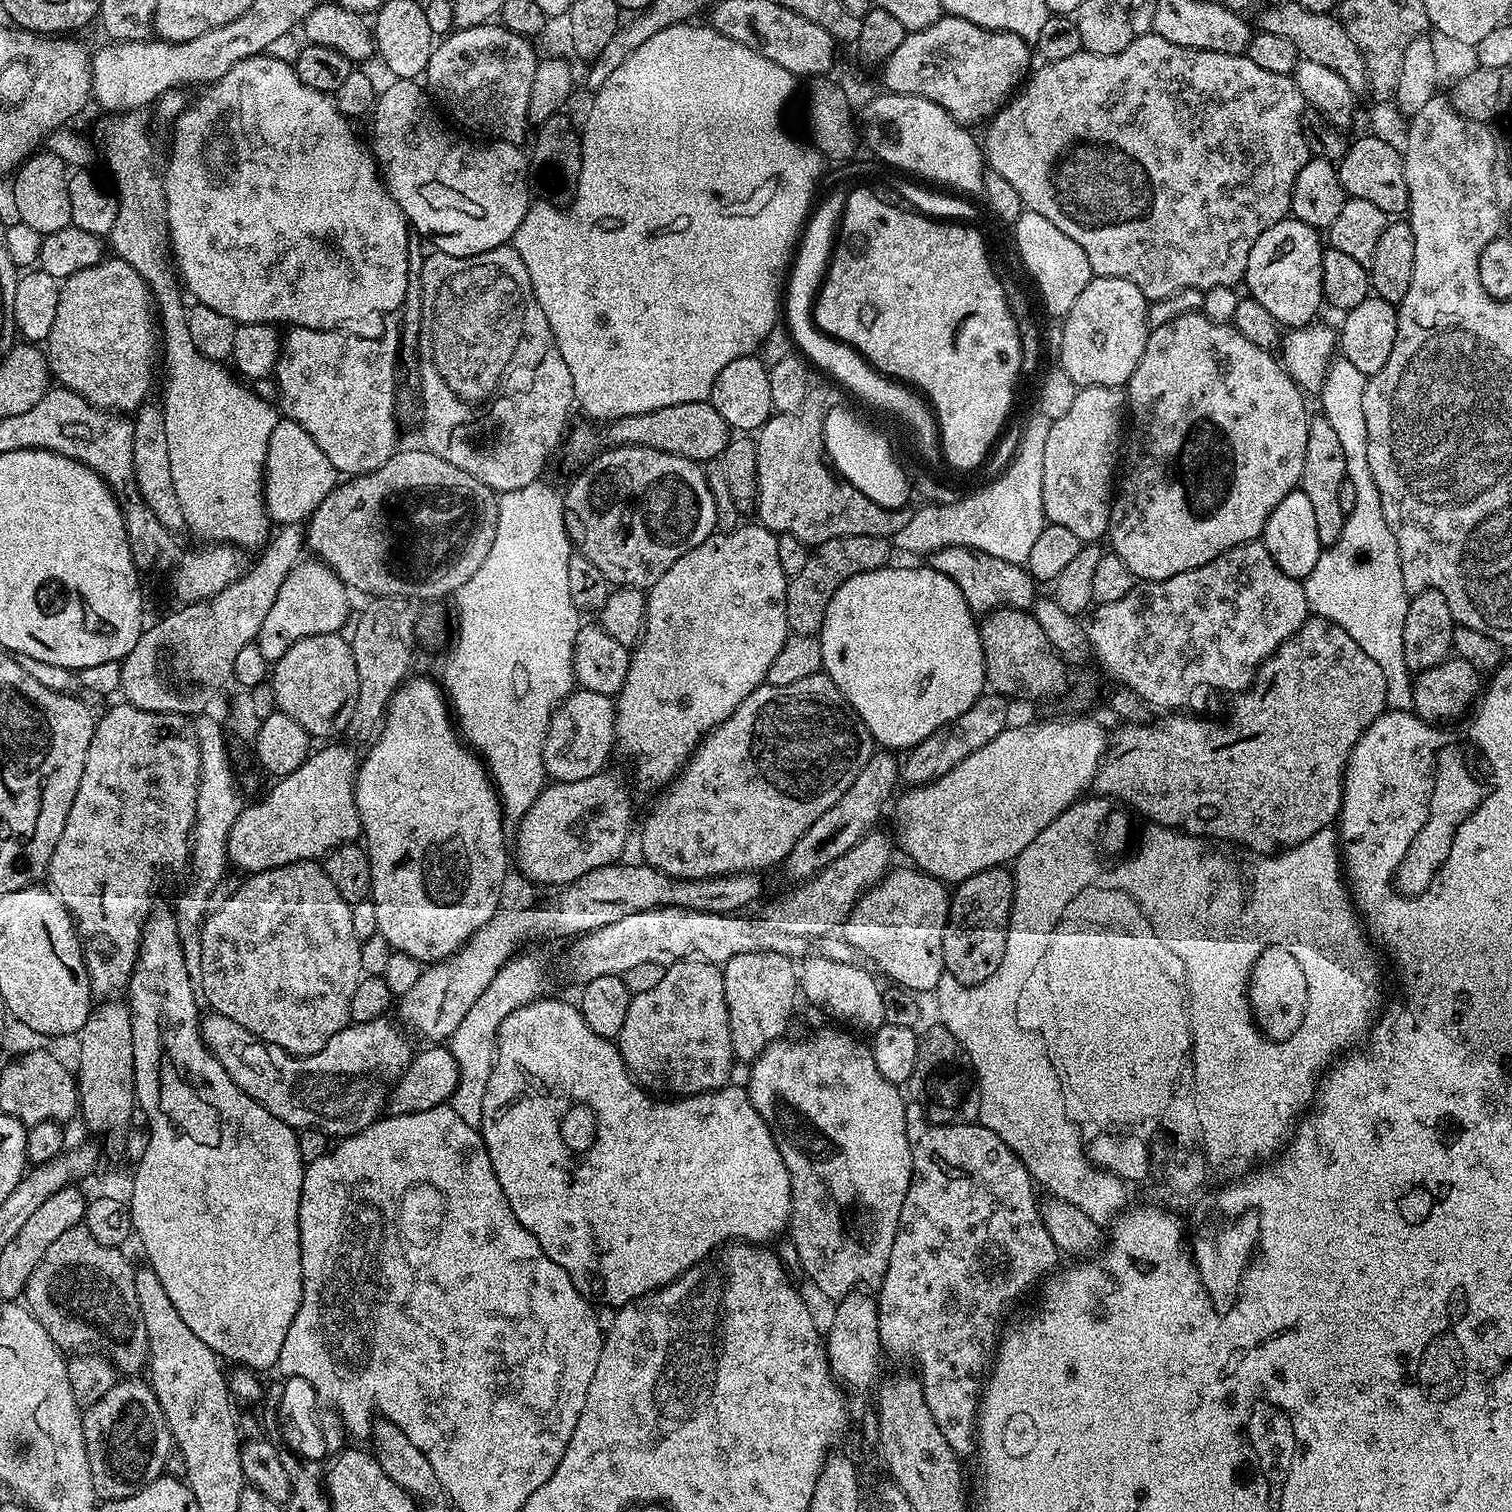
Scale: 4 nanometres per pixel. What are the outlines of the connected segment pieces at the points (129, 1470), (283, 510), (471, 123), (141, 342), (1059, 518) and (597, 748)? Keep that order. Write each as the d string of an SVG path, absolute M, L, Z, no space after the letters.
M128 1378L117 1381L113 1390L96 1402L94 1406L85 1409L82 1419L85 1450L89 1460L93 1492L102 1502L122 1500L132 1496L140 1488L163 1475L168 1459L172 1455L174 1445L169 1432L165 1415L162 1414L161 1404L153 1394L151 1385L138 1381L138 1378Z
M277 419L264 460L264 504L269 519L277 525L306 522L313 511L338 486L340 473L319 449L314 438L296 420Z
M499 22L456 28L433 47L426 73L427 91L439 103L440 100L444 103L445 110L461 124L461 129L469 128L464 130L472 134L485 132L485 137L504 140L508 144L523 145L528 128L530 132L530 86L534 82L534 70L538 63L538 55L536 56L532 49L532 44L529 37L514 34Z
M99 260L94 266L78 270L78 274L63 281L58 298L58 314L46 341L48 371L54 377L55 383L86 398L86 402L90 402L96 408L117 414L135 413L149 399L154 338L156 336L157 339L158 336L158 324L154 319L153 309L152 312L148 309L148 300L150 304L148 285L138 274L136 267L125 260Z
M1090 386L1089 388L1080 388L1074 398L1074 403L1070 406L1067 414L1062 414L1062 418L1053 420L1050 426L1050 435L1046 438L1046 458L1042 458L1042 466L1044 473L1042 474L1042 506L1044 507L1044 518L1049 524L1057 524L1058 526L1066 526L1066 530L1070 530L1073 534L1078 534L1081 542L1100 542L1108 535L1108 523L1110 522L1110 514L1112 513L1112 502L1114 499L1114 480L1112 484L1112 475L1117 475L1118 464L1116 468L1116 451L1122 448L1122 429L1126 424L1126 396L1123 391L1107 388L1106 386Z
M577 687L562 700L555 712L546 734L544 743L544 771L556 782L582 782L594 774L605 771L608 755L614 752L616 743L616 705L613 697L606 694L594 694L594 690Z

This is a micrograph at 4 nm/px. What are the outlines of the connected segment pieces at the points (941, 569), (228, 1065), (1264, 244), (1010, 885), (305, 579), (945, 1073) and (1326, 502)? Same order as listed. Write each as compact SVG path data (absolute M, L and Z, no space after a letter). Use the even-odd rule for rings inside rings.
M948 546L933 552L927 557L926 564L927 567L938 570L938 574L946 574L950 582L960 587L962 598L966 598L966 602L976 614L987 614L995 608L1028 610L1038 596L1037 581L1032 579L1027 567L1002 562L1002 558L994 558L994 554L986 554L970 546Z
M212 1012L203 1017L200 1032L204 1036L204 1045L215 1054L218 1058L218 1062L222 1062L226 1074L230 1074L230 1078L235 1084L238 1085L243 1092L250 1094L250 1098L254 1098L266 1110L270 1110L270 1114L274 1114L274 1118L282 1118L282 1122L286 1122L291 1128L297 1130L317 1128L318 1130L328 1133L329 1137L343 1138L345 1136L353 1136L362 1130L366 1130L385 1115L396 1083L400 1081L405 1070L412 1065L414 1048L411 1048L411 1046L404 1041L403 1034L405 1035L405 1033L401 1031L395 1023L392 1025L390 1021L391 1019L385 1018L382 1020L375 1020L374 1022L366 1022L365 1024L349 1023L348 1027L343 1028L338 1034L334 1034L334 1038L330 1038L330 1042L326 1042L326 1046L322 1046L322 1050L318 1050L312 1056L292 1056L286 1050L282 1050L282 1046L274 1046L270 1042L266 1042L262 1038L250 1034L250 1030L246 1030L246 1026L238 1026L238 1022L230 1022L230 1018L226 1018L217 1012Z
M1287 219L1258 234L1258 242L1250 250L1243 283L1248 284L1247 295L1262 302L1270 314L1285 329L1303 328L1311 324L1324 304L1322 290L1322 258L1325 245L1317 229L1301 220ZM1321 240L1321 244L1320 244Z
M1004 866L987 868L955 885L948 906L948 925L942 934L942 958L944 970L960 984L985 984L999 972L1001 964L1005 963L1015 894L1016 881L1013 873Z
M317 560L309 561L301 561L280 586L276 602L266 615L257 636L256 643L269 663L275 663L286 654L290 645L302 638L313 637L315 634L339 633L348 620L351 595L347 585L326 564Z
M935 1027L919 1037L914 1073L914 1084L920 1087L919 1099L926 1109L926 1119L930 1124L941 1126L973 1123L980 1114L980 1089L976 1087L972 1064L958 1038L946 1027Z
M1316 414L1308 421L1308 437L1306 438L1306 462L1302 462L1302 478L1298 488L1310 498L1314 509L1314 523L1318 525L1318 542L1321 546L1333 544L1342 532L1345 516L1338 506L1338 486L1346 479L1346 454L1342 450L1340 439L1330 422L1323 415Z

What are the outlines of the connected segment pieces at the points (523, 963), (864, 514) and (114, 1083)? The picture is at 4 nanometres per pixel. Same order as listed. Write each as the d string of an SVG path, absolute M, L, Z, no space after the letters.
M517 954L498 970L494 982L486 986L479 1004L475 1004L462 1018L462 1026L454 1030L450 1047L454 1058L458 1062L460 1081L452 1095L450 1106L466 1122L466 1126L479 1129L482 1122L482 1098L486 1098L486 1086L490 1082L492 1065L496 1063L496 1035L502 1022L516 1008L524 1004L531 1004L541 995L544 988L544 968L536 956Z
M813 387L798 411L776 412L758 429L758 435L755 437L758 446L758 498L755 515L759 523L777 534L794 534L794 538L809 546L821 544L830 538L858 534L896 537L898 530L902 530L902 526L910 522L912 512L907 507L886 509L872 502L833 468L824 445L823 422L829 409L827 394L822 389Z
M113 998L93 1007L78 1037L80 1049L76 1059L76 1077L80 1116L91 1133L123 1135L131 1125L132 1112L135 1113L136 1110L136 1082L133 1078L133 1026L127 1003Z

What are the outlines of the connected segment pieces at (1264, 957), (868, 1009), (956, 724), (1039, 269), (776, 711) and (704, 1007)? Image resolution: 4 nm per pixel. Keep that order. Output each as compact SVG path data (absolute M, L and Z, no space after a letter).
M1270 944L1259 955L1249 980L1249 1000L1253 1019L1268 1039L1283 1043L1295 1037L1304 1023L1308 987L1305 970L1287 945Z
M815 954L809 955L803 964L798 972L799 991L803 999L805 996L814 1007L821 1008L832 1019L829 1021L839 1022L852 1030L861 1028L867 1034L875 1033L884 1023L884 992L879 982L867 972L867 967L860 968L859 963L834 962Z
M982 694L958 718L954 718L945 728L939 728L934 734L927 736L921 744L916 744L903 757L900 766L900 779L909 789L921 788L924 784L933 784L942 774L954 770L958 762L962 762L974 750L982 750L986 742L990 742L1001 730L1006 727L1004 711L1008 708L1009 701L999 694Z
M1025 210L1016 220L1016 248L1020 251L1020 260L1024 263L1026 271L1032 275L1040 296L1044 299L1044 308L1052 316L1063 318L1068 315L1070 306L1086 290L1086 286L1092 281L1092 267L1086 258L1086 250L1074 242L1050 218L1042 218L1042 214L1034 214Z
M826 674L802 678L802 682L794 682L790 686L774 686L765 682L745 698L742 706L734 710L729 720L724 721L715 732L708 733L701 740L699 748L692 754L692 759L684 765L680 775L663 793L665 796L661 798L660 805L645 818L644 829L640 832L643 863L676 880L705 880L711 876L735 876L737 872L759 873L760 868L772 868L775 864L777 867L787 858L790 850L794 850L798 840L806 834L806 830L810 830L815 820L822 818L822 814L826 814L826 810L830 810L830 806L834 806L834 802L838 802L838 798L842 798L846 790L850 790L854 778L862 774L862 766L866 766L873 751L874 741L870 730L864 725L859 714L852 709L850 702L846 702L838 686L834 686L834 682Z
M679 960L676 964L667 965L664 969L662 982L654 986L654 990L646 990L646 994L638 994L632 997L630 1010L626 1010L626 1026L622 1026L618 1037L618 1047L624 1065L636 1079L636 1083L641 1088L652 1094L667 1094L672 1098L683 1098L686 1096L701 1096L703 1092L714 1092L718 1088L725 1087L729 1083L728 1075L732 1072L734 1057L732 1054L732 1043L730 1042L730 1018L728 1017L728 1007L726 1006L726 990L724 989L724 974L721 965L708 964L704 960Z

